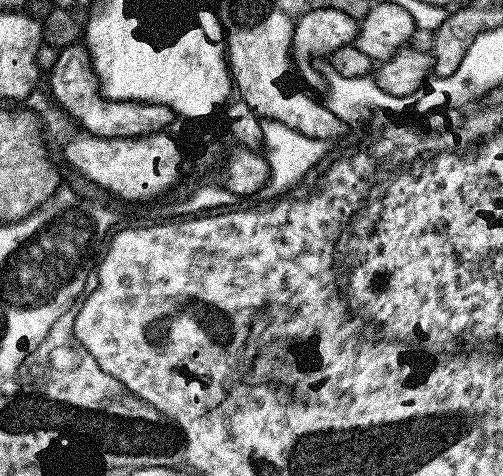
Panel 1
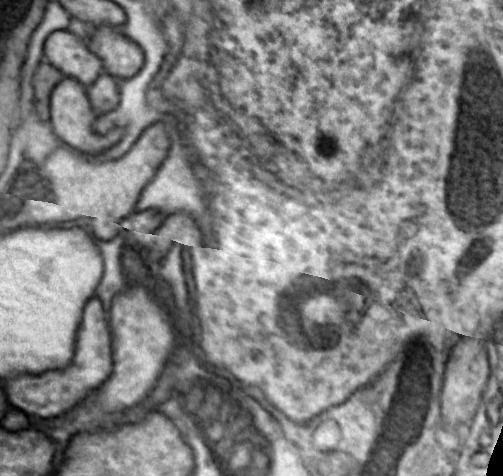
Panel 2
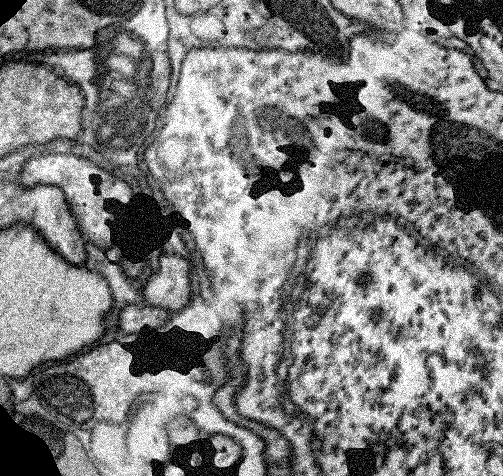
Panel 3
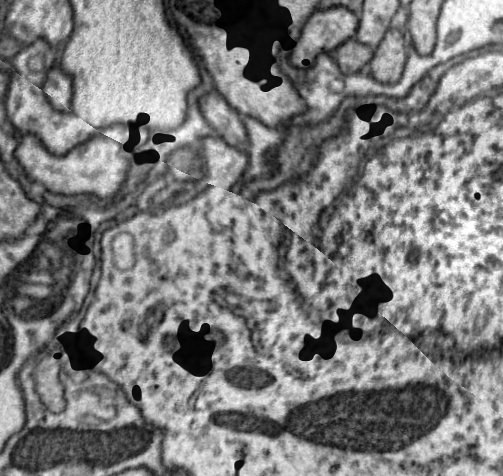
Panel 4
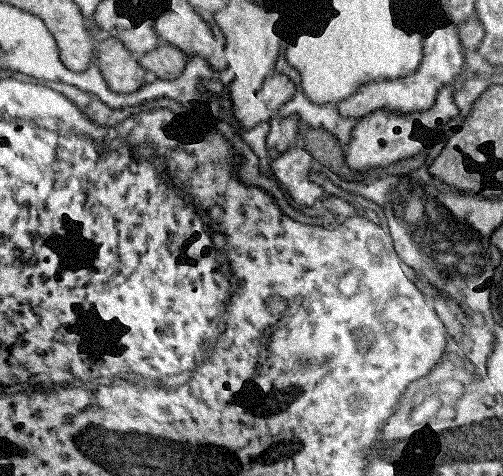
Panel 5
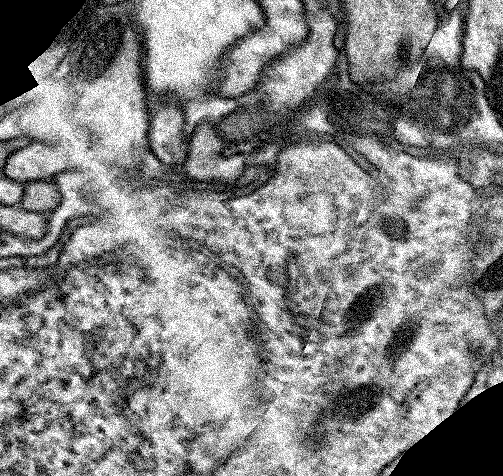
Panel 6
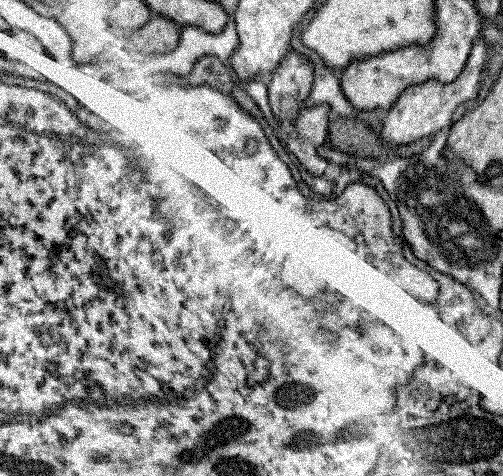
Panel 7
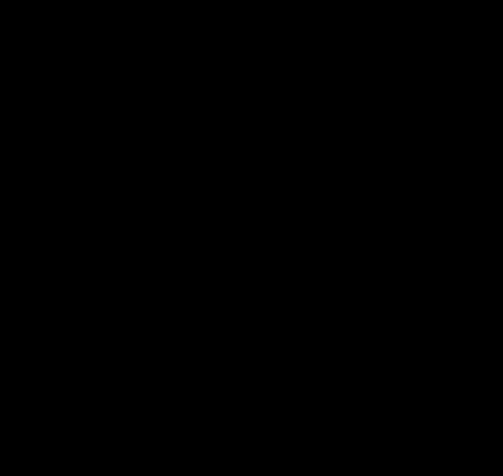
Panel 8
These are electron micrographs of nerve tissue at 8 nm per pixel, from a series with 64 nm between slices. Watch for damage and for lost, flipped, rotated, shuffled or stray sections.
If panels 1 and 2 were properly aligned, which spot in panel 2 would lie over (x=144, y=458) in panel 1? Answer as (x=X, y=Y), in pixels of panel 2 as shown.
(x=435, y=384)

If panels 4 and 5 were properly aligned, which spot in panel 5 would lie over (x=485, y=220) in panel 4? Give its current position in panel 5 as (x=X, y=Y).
(x=33, y=258)

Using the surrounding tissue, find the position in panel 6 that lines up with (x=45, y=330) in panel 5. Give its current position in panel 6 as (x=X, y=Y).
(x=125, y=468)

